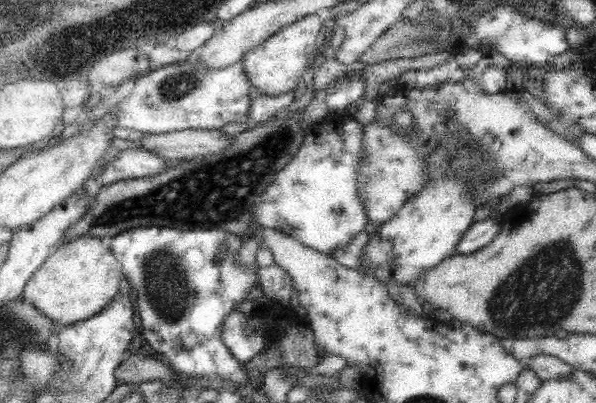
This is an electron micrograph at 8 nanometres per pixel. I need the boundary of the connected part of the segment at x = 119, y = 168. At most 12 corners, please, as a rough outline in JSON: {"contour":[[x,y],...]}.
{"contour":[[146,149],[118,152],[96,188],[124,179],[152,177],[176,162]]}

